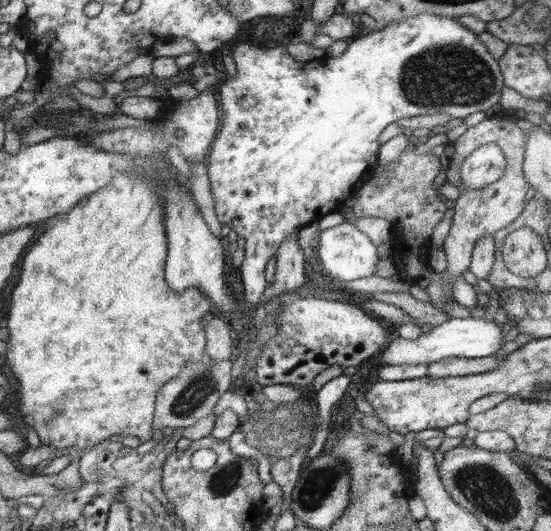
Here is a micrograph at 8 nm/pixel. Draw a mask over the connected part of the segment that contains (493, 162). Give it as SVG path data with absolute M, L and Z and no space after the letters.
M496 144L476 148L460 166L460 181L476 191L498 182L506 173L507 156Z

